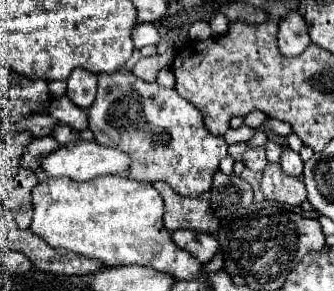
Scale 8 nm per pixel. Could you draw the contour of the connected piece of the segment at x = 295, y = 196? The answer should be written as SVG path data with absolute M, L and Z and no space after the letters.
M268 164L266 172L262 174L260 188L268 200L276 200L290 206L300 206L308 196L304 182L284 174L280 164Z

